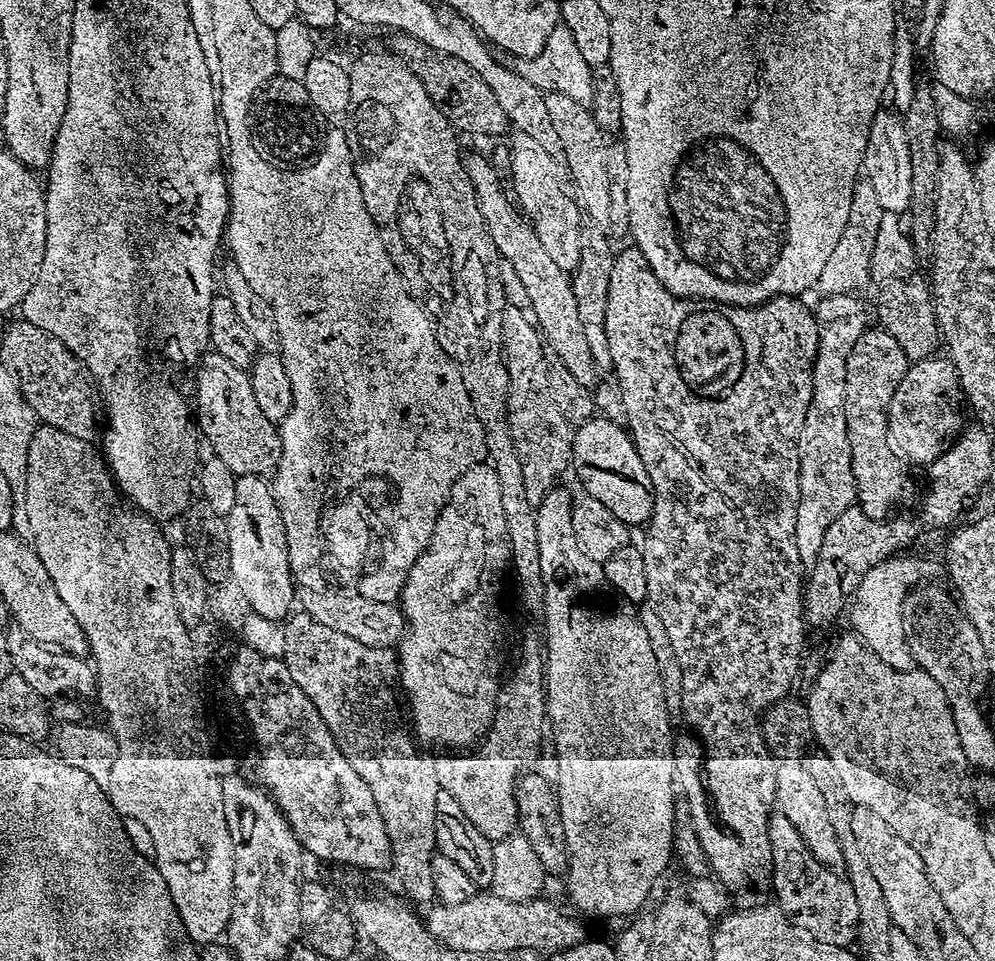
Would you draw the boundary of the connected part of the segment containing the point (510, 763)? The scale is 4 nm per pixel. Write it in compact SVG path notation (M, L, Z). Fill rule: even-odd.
M483 752L442 754L433 761L441 791L452 796L467 823L493 842L509 838L519 827L517 783L522 769L518 760L514 754Z

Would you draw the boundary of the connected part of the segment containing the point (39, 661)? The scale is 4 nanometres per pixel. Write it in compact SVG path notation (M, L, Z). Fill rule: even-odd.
M11 608L9 615L13 624L7 633L10 646L12 669L26 680L47 700L72 697L79 705L85 705L86 698L92 700L100 697L100 680L95 667L81 655L70 653L61 648L48 647L32 638L18 618L18 610ZM36 660L36 666L34 666Z

